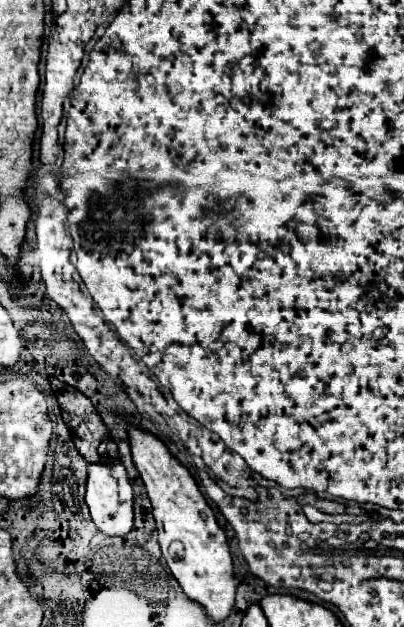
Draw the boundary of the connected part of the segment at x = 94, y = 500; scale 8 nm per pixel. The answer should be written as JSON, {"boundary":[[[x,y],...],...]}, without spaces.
{"boundary":[[[102,456],[100,462],[88,464],[88,482],[86,482],[86,496],[84,496],[90,516],[94,524],[108,536],[124,536],[132,530],[132,500],[134,492],[130,480],[126,476],[124,466],[118,460],[110,460],[110,456]]]}

